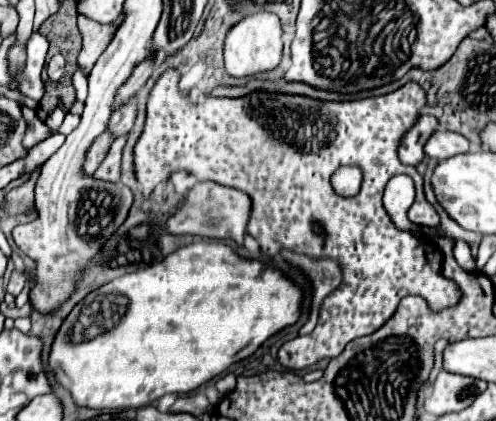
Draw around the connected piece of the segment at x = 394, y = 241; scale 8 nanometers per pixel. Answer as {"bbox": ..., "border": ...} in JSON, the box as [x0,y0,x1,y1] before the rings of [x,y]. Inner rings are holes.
{"bbox":[135,69,459,371],"border":[[[167,69],[157,85],[153,87],[151,95],[149,95],[149,101],[147,101],[147,121],[145,121],[145,127],[143,127],[143,133],[135,145],[135,171],[137,171],[137,181],[139,181],[139,189],[143,191],[143,195],[147,197],[161,181],[169,179],[171,173],[179,171],[179,169],[185,169],[193,175],[197,175],[199,181],[215,181],[215,183],[221,183],[221,185],[227,185],[227,187],[235,187],[239,191],[245,191],[249,197],[253,197],[253,211],[251,211],[251,219],[249,219],[249,225],[247,225],[247,231],[249,235],[253,235],[259,245],[261,245],[261,251],[269,257],[273,257],[275,253],[279,253],[281,249],[291,249],[291,251],[297,251],[297,253],[311,253],[311,257],[339,257],[339,261],[343,261],[343,283],[323,301],[321,305],[321,313],[319,313],[319,323],[317,327],[313,329],[311,335],[307,337],[295,337],[293,341],[287,341],[281,349],[279,349],[279,363],[287,369],[293,369],[293,371],[301,371],[301,369],[309,369],[313,367],[319,359],[323,357],[337,357],[343,353],[345,345],[357,337],[363,337],[363,335],[371,335],[375,333],[379,327],[385,325],[385,321],[395,313],[397,305],[399,305],[399,299],[407,297],[407,295],[419,295],[423,299],[427,299],[427,303],[433,307],[433,309],[443,309],[445,305],[455,305],[455,301],[459,301],[459,289],[455,289],[453,281],[445,279],[443,273],[441,273],[441,263],[443,263],[443,257],[439,253],[437,247],[433,245],[427,245],[427,243],[421,243],[419,239],[415,239],[411,233],[405,233],[405,231],[399,231],[391,221],[389,221],[389,215],[385,213],[385,207],[381,203],[381,197],[383,197],[383,189],[387,185],[387,181],[399,173],[405,173],[409,175],[415,183],[417,183],[417,199],[415,203],[411,205],[409,209],[409,219],[417,225],[423,225],[423,227],[437,227],[439,223],[439,215],[437,211],[427,203],[425,195],[423,195],[423,179],[421,175],[415,171],[415,167],[411,165],[403,165],[397,157],[397,145],[401,141],[401,137],[407,133],[407,129],[411,125],[415,125],[417,117],[419,117],[419,109],[425,105],[425,93],[423,89],[419,89],[419,85],[415,83],[407,83],[405,87],[401,87],[399,91],[395,93],[389,93],[389,95],[383,95],[383,97],[371,97],[371,99],[359,99],[359,101],[343,101],[343,103],[317,103],[313,99],[305,99],[305,97],[295,97],[295,95],[269,95],[269,93],[251,93],[247,97],[241,97],[241,99],[217,99],[217,97],[205,97],[205,103],[203,105],[189,105],[189,99],[183,97],[183,93],[179,91],[179,73],[175,69]],[[341,165],[359,165],[363,169],[363,185],[361,185],[361,191],[359,195],[355,197],[339,197],[333,187],[331,187],[331,175],[337,167]],[[317,221],[323,221],[325,223],[325,235],[327,237],[313,237],[313,223]]]}

